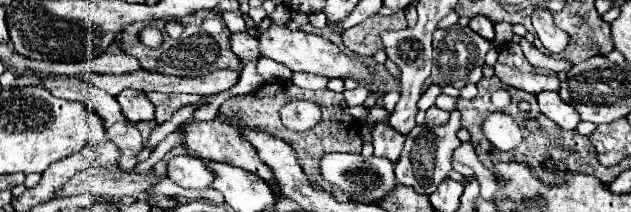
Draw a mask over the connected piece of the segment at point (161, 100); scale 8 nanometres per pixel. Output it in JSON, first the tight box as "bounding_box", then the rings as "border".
{"bounding_box":[149,93,197,124],"border":[[[149,93],[149,99],[155,103],[155,121],[163,124],[177,109],[181,109],[185,103],[197,101],[197,95],[163,95],[163,93]]]}

